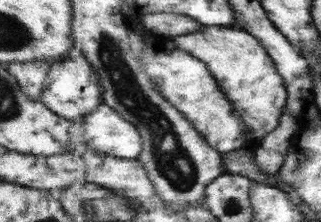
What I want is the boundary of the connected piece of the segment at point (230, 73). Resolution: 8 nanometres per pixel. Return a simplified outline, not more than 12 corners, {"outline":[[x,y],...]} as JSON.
{"outline":[[204,25],[175,37],[203,59],[255,142],[279,127],[288,88],[253,34]]}

